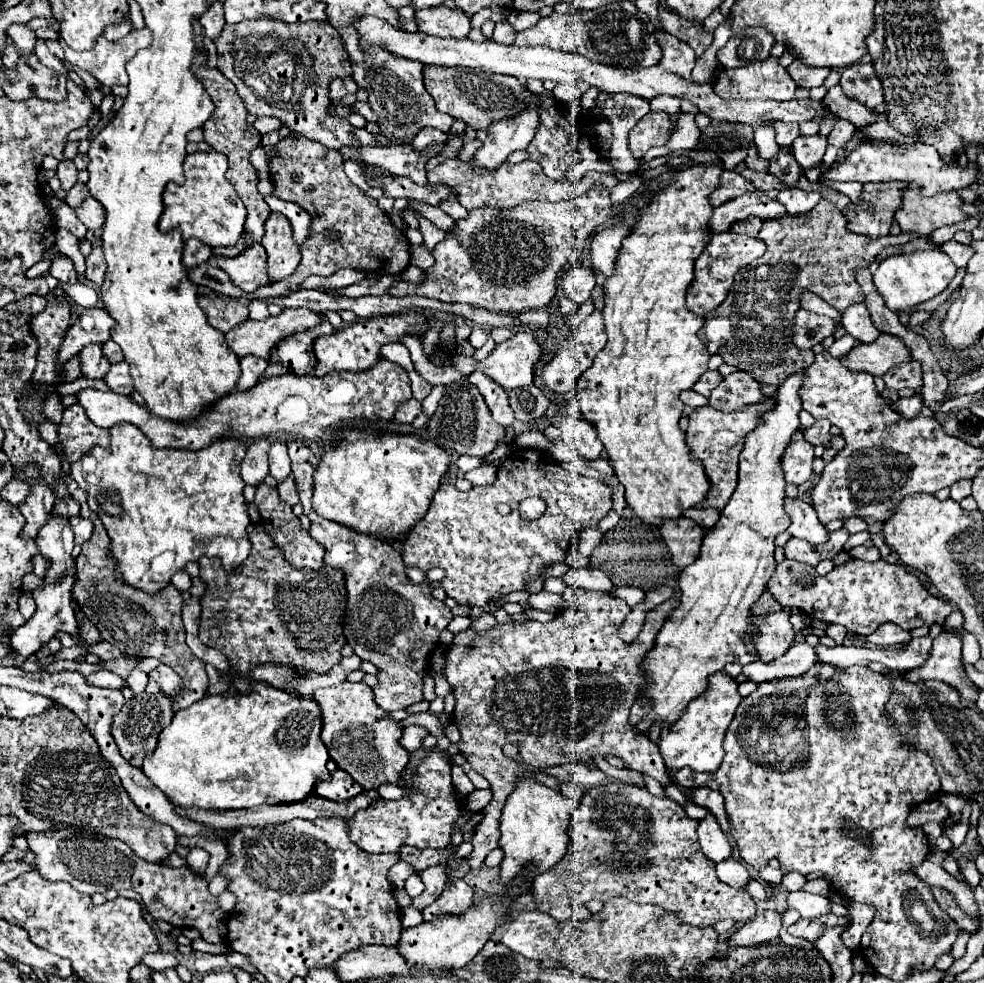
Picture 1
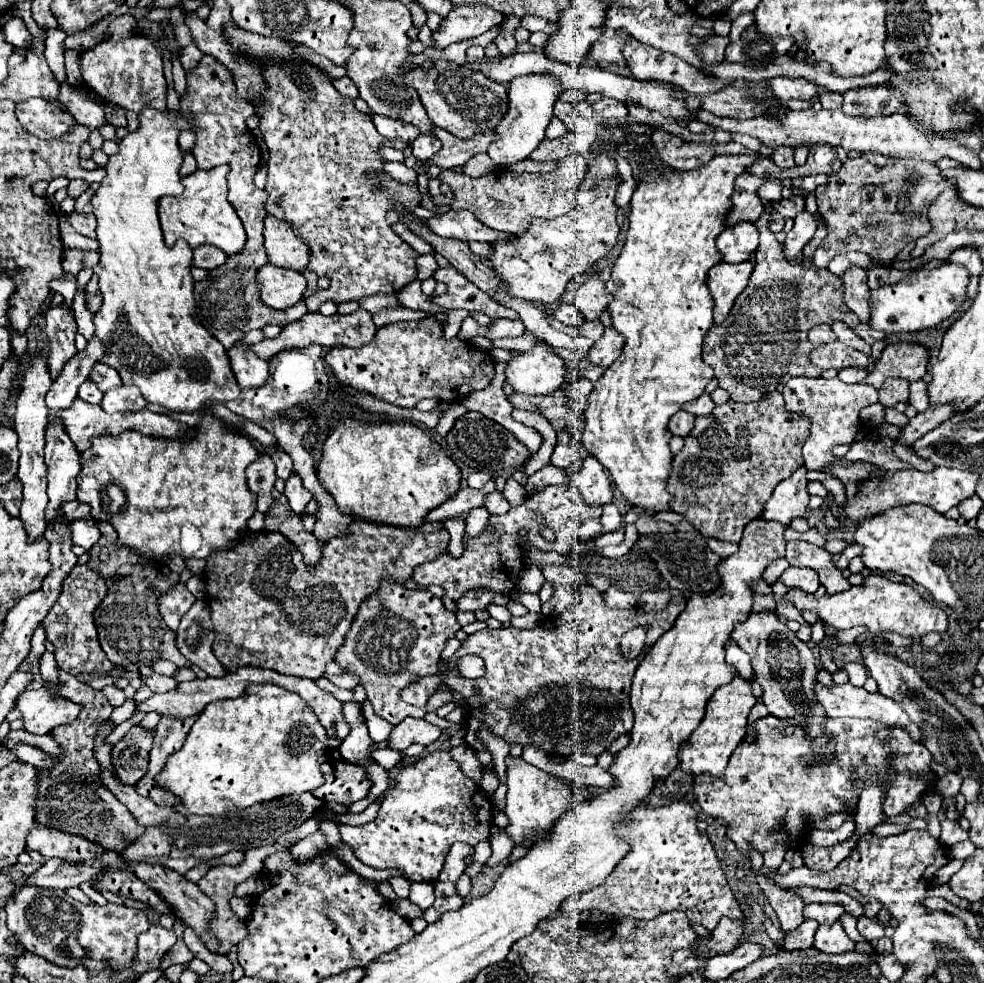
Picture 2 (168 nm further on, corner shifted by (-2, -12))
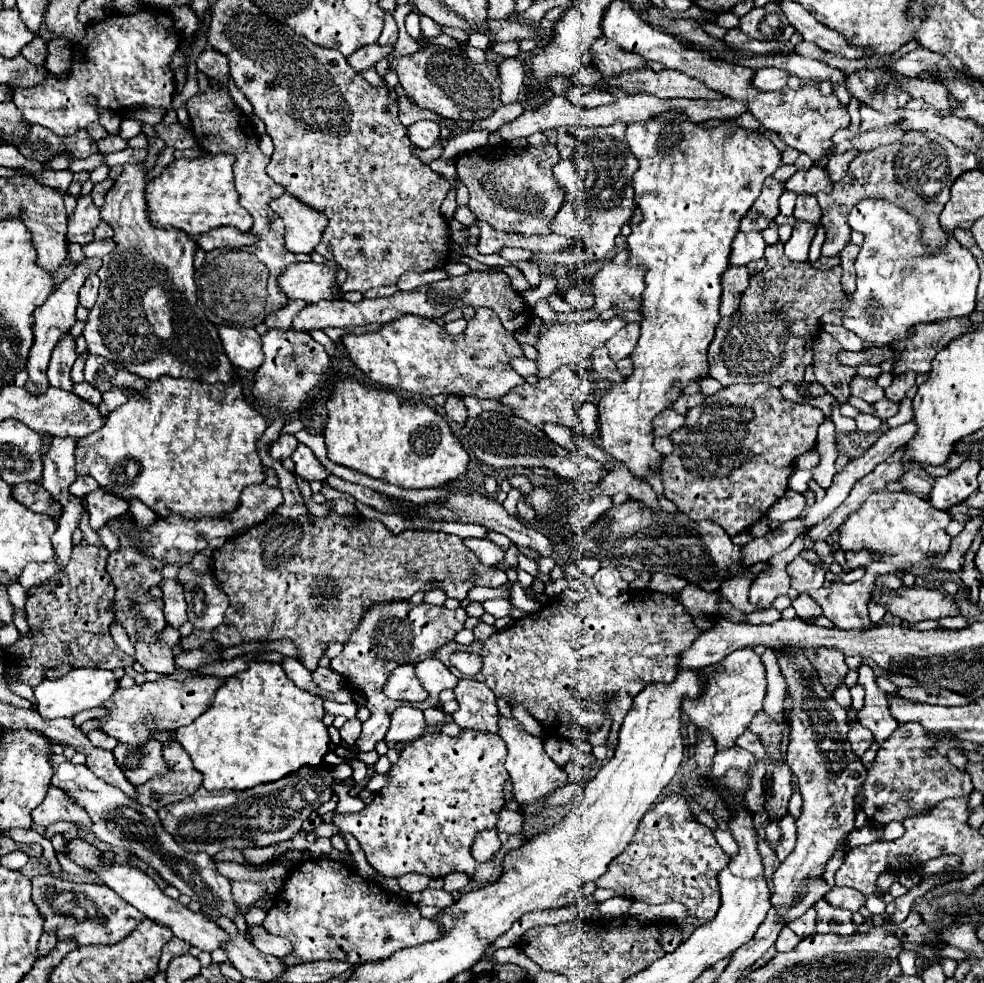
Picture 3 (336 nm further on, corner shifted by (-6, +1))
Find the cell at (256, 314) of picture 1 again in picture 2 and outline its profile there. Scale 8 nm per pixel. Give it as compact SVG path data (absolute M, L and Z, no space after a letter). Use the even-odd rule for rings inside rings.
M255 329L255 331L247 333L247 337L239 339L239 343L227 351L231 369L233 369L235 379L241 389L257 389L269 377L267 361L251 353L251 345L259 343L261 339L263 339L263 331ZM233 351L235 351L235 355L233 355Z

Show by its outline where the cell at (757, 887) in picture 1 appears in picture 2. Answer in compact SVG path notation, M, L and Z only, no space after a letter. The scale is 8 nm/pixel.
M765 919L765 927L767 927L767 935L769 935L769 939L777 945L777 949L779 949L779 951L785 951L785 949L783 949L783 937L785 937L783 931L779 931L779 927L775 927L769 919Z

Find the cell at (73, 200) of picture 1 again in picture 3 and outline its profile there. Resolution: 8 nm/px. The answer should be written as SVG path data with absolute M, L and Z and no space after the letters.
M103 180L103 182L99 182L99 184L93 186L93 190L91 190L89 196L93 198L95 206L101 206L101 204L103 204L103 196L105 196L107 188L111 188L111 184L113 184L113 180Z

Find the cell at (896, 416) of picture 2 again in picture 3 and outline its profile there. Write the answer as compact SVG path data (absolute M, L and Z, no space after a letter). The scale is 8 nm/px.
M887 398L875 402L873 406L875 406L875 414L877 414L881 420L887 420L887 418L891 418L891 416L895 416L895 414L899 412L899 404L897 404L897 402L891 402L891 400L887 400Z

